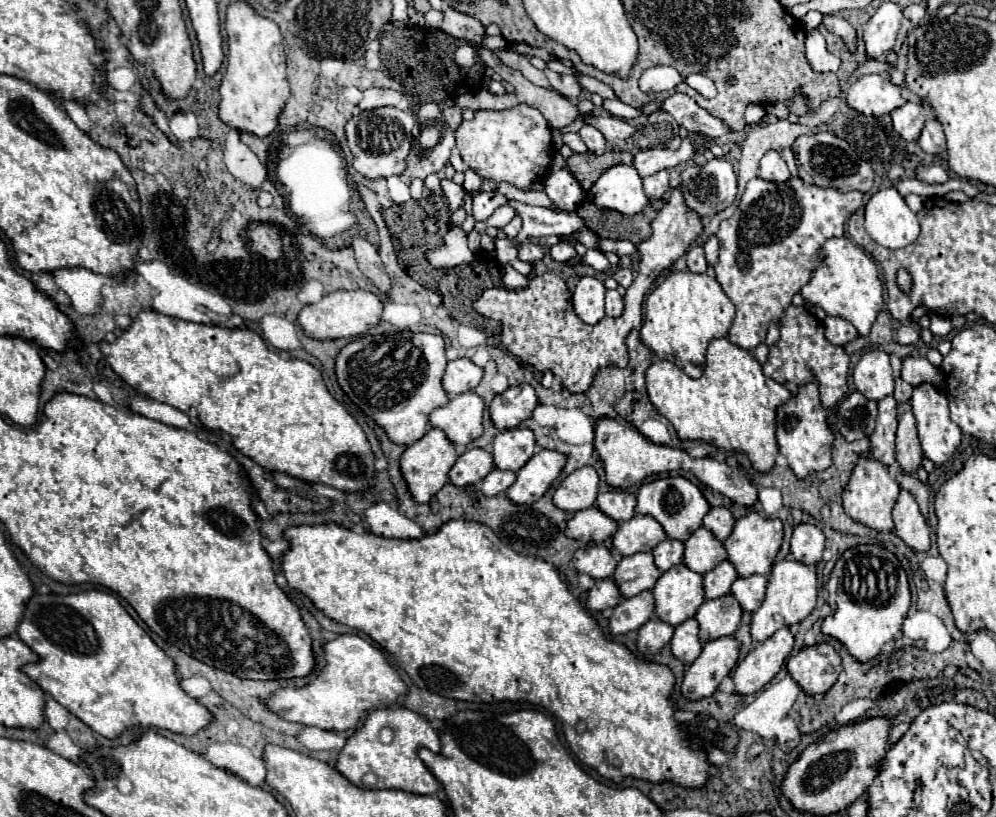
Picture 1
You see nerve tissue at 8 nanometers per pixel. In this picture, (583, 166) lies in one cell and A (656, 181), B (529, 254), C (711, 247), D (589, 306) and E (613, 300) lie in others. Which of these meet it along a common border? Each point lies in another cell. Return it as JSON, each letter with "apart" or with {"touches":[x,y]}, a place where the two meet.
{"A":"apart","B":"apart","C":"apart","D":"apart","E":"apart"}

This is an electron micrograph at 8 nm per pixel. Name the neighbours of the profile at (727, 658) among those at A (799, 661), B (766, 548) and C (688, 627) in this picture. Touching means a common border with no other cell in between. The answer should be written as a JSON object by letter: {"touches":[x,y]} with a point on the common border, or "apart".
{"A":"apart","B":"apart","C":{"touches":[697,656]}}

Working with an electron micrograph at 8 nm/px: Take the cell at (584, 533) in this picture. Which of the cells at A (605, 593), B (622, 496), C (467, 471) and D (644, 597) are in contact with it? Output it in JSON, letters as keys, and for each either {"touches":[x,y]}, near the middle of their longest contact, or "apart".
{"A":"apart","B":{"touches":[606,513]},"C":"apart","D":"apart"}

